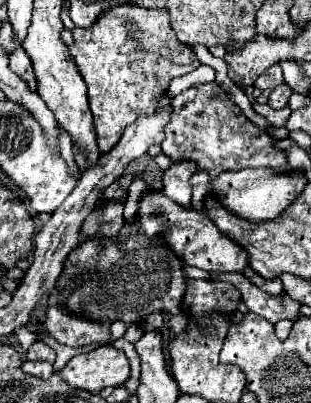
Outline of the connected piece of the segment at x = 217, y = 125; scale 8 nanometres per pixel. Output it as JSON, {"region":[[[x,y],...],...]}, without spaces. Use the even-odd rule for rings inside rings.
{"region":[[[217,82],[197,84],[171,100],[173,112],[165,126],[163,152],[171,160],[193,160],[199,170],[207,170],[211,178],[221,172],[237,172],[243,168],[289,168],[287,154],[273,146],[273,138],[247,120],[241,108],[225,94]]]}

